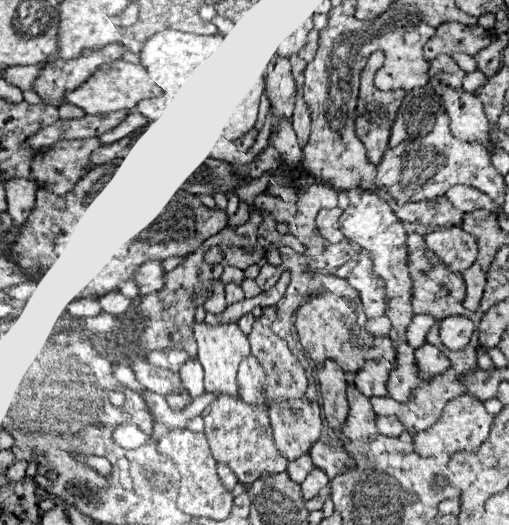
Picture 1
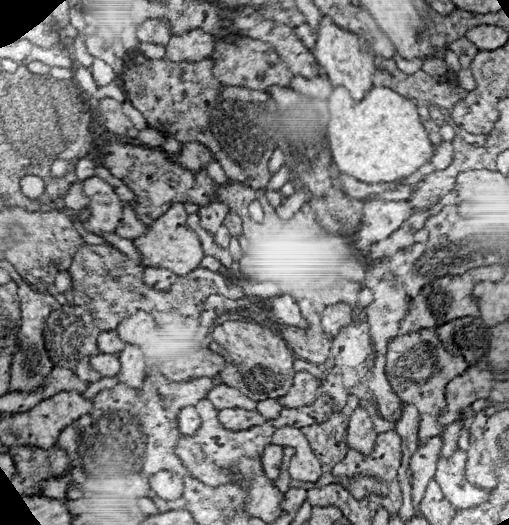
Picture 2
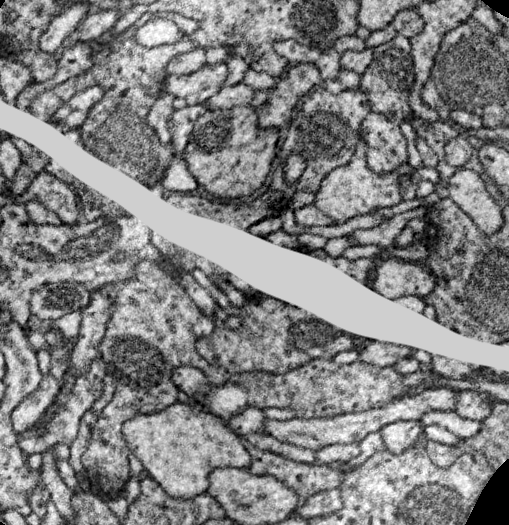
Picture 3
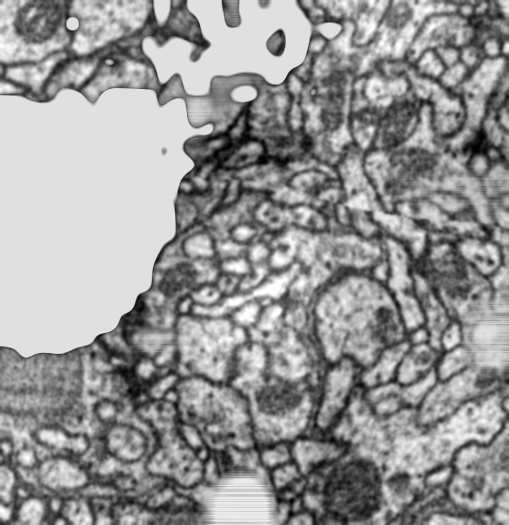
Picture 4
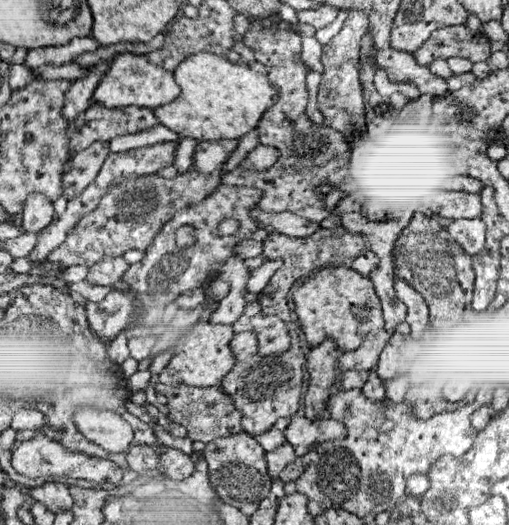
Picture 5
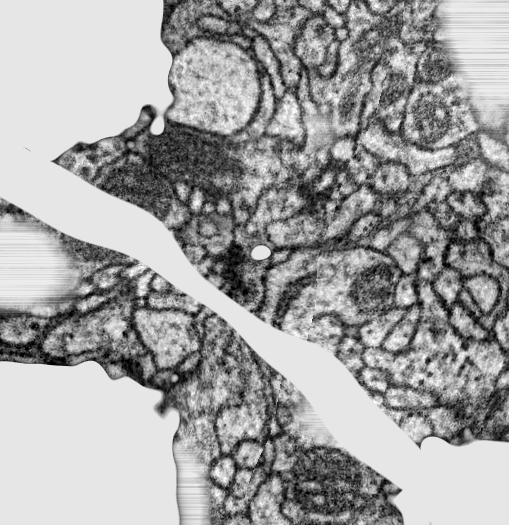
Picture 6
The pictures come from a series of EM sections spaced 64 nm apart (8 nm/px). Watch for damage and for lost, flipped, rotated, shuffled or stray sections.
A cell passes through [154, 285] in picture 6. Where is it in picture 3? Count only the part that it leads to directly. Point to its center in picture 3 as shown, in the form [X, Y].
[336, 245]

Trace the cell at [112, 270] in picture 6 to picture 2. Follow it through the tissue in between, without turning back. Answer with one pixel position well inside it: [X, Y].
[194, 157]

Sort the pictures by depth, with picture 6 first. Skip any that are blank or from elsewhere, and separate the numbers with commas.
6, 2, 1, 4, 5, 3

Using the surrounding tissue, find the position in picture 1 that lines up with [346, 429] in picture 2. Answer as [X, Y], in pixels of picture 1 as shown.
[437, 264]

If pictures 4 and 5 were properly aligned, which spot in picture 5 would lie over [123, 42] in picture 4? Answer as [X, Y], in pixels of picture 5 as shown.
[137, 42]

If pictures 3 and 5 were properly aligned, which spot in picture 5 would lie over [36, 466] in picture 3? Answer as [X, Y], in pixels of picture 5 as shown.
[336, 8]

